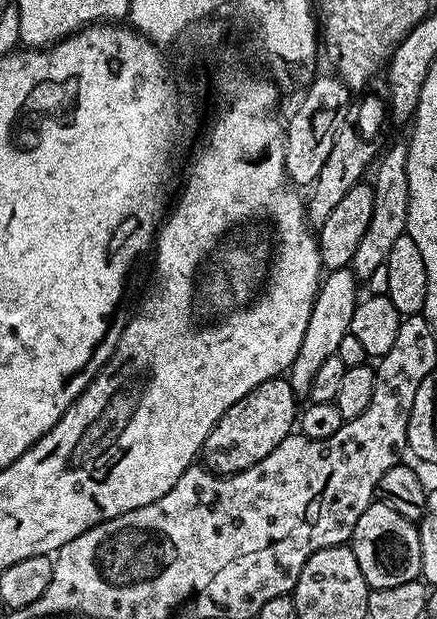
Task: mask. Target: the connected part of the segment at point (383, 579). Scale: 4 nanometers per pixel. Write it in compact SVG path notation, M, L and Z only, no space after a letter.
M372 501L365 513L357 517L349 546L357 557L357 565L361 565L361 573L368 587L372 589L389 589L393 585L405 585L420 578L421 541L418 526L381 501Z

